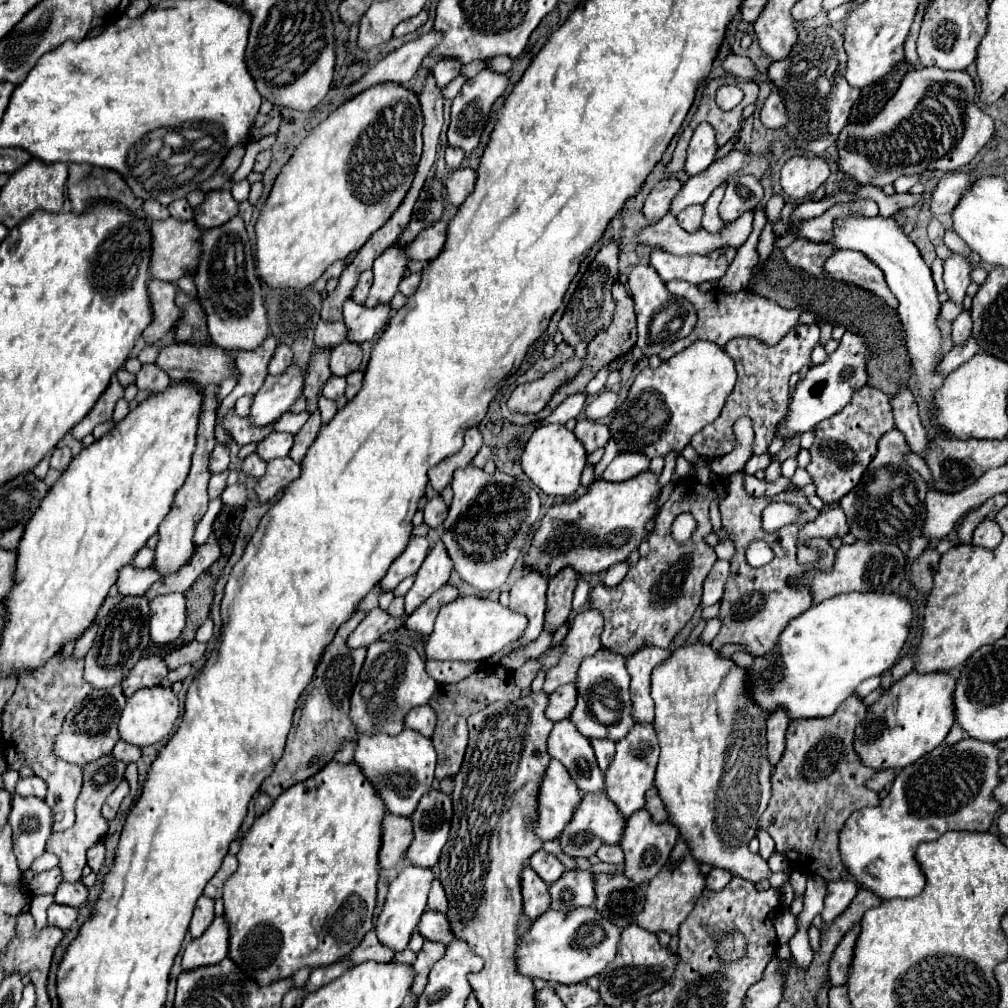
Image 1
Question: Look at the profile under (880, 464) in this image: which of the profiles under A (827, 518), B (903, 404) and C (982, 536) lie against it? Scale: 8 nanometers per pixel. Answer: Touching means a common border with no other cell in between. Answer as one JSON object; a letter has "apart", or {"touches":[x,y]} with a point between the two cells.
{"A":{"touches":[846,517]},"B":{"touches":[903,435]},"C":"apart"}

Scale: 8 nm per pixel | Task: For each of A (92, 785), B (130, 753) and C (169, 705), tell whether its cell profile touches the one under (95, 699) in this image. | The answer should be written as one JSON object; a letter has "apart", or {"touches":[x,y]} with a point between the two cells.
{"A":{"touches":[96,759]},"B":{"touches":[113,746]},"C":{"touches":[119,718]}}

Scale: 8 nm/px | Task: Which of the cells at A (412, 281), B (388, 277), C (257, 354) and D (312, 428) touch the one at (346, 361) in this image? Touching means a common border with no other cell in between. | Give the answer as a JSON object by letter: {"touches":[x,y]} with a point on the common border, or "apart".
{"A":"apart","B":"apart","C":"apart","D":"apart"}

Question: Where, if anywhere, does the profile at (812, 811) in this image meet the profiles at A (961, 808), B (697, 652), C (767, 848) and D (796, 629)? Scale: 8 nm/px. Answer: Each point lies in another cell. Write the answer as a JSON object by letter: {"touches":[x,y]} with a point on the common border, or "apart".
{"A":{"touches":[841,829]},"B":{"touches":[768,801]},"C":{"touches":[770,836]},"D":{"touches":[823,717]}}

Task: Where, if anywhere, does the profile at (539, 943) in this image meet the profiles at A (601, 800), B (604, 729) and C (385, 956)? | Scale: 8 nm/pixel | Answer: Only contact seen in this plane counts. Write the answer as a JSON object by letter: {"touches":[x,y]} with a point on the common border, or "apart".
{"A":"apart","B":"apart","C":"apart"}

